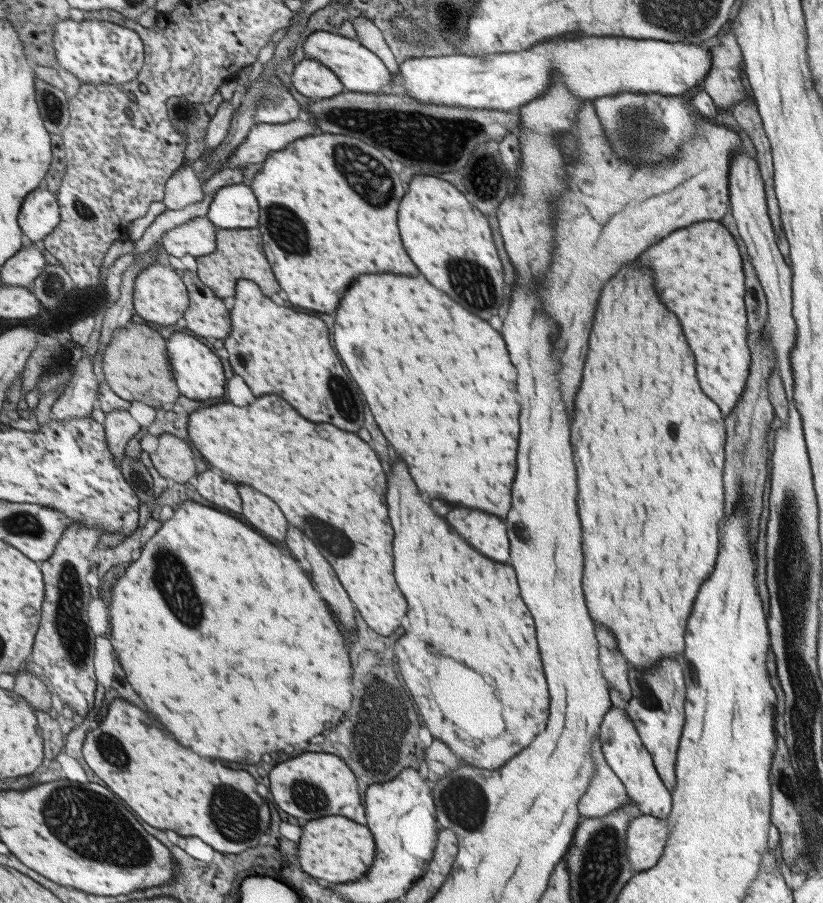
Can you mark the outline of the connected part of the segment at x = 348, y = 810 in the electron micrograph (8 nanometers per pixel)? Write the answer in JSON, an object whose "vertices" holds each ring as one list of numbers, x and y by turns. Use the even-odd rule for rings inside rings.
{"vertices":[[307,752,293,760,281,762,271,772,271,788,274,802,291,820,298,820,299,826,306,826,309,821,331,815,345,815,353,818,355,808,359,806,359,794,355,786,355,776,349,766,335,754,325,752]]}

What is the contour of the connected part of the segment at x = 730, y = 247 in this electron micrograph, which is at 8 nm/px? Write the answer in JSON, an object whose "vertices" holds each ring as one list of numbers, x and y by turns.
{"vertices":[[703,220,701,224,679,228,661,240,661,244,649,248,641,260,653,268,653,280,665,306,677,312,681,324,685,324,689,348,697,356,697,380,701,380,701,388,721,404,721,412,727,416,745,388,749,350,745,346,741,254,733,236,723,226,720,221]]}

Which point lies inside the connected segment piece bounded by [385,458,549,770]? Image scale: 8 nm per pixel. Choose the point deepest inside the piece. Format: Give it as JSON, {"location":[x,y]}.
{"location":[468,657]}

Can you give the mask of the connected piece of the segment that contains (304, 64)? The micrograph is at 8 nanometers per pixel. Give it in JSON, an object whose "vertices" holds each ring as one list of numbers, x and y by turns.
{"vertices":[[308,57,296,65,293,83,301,95,314,100,329,99,347,90,337,73,320,60]]}

